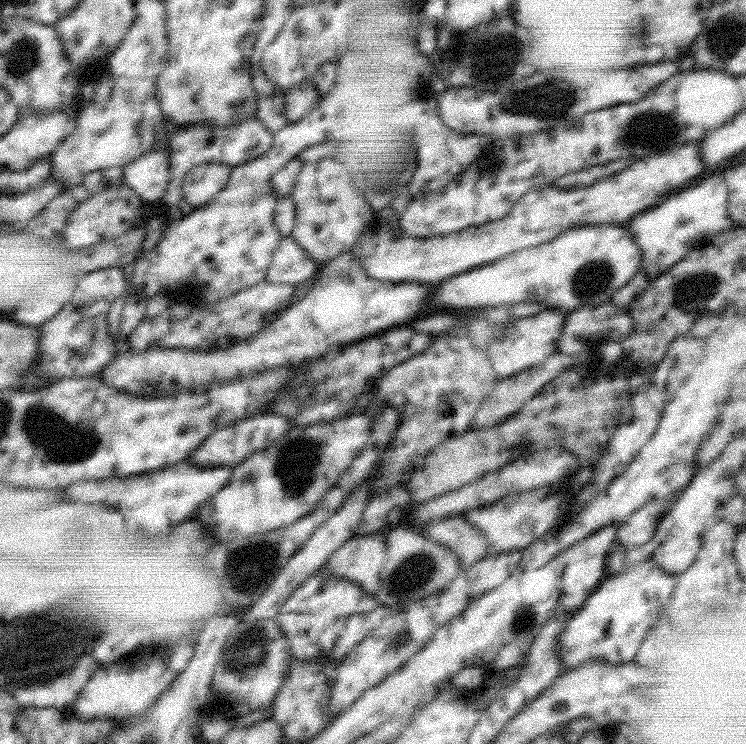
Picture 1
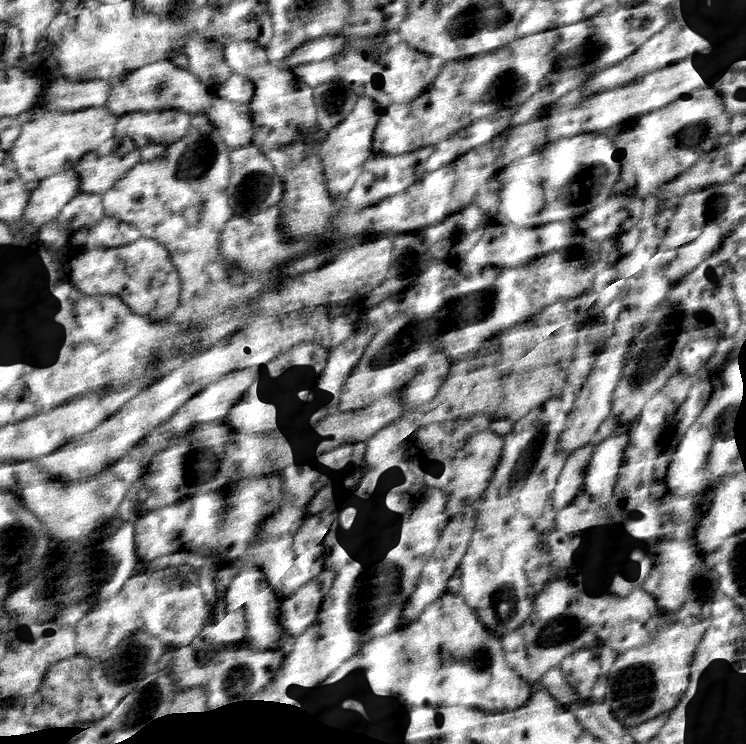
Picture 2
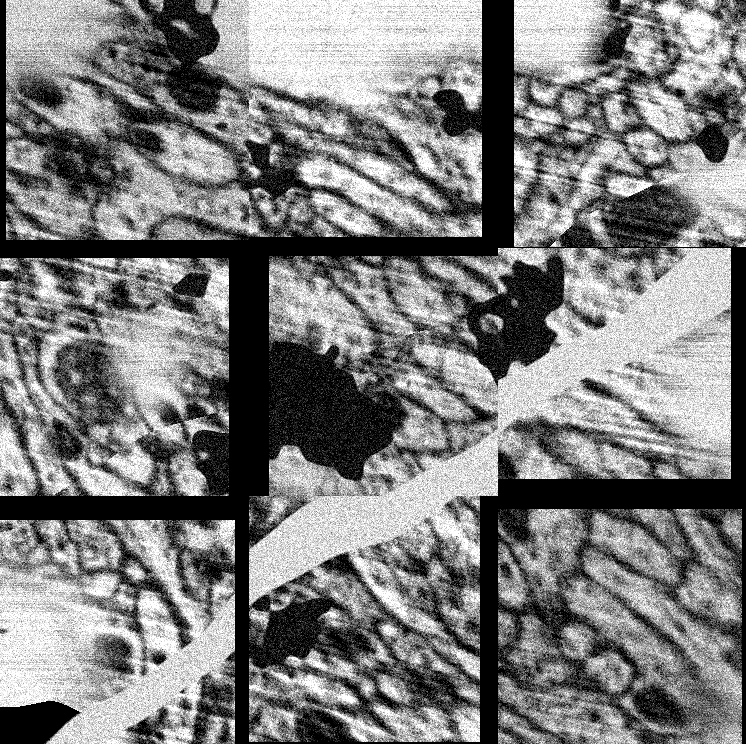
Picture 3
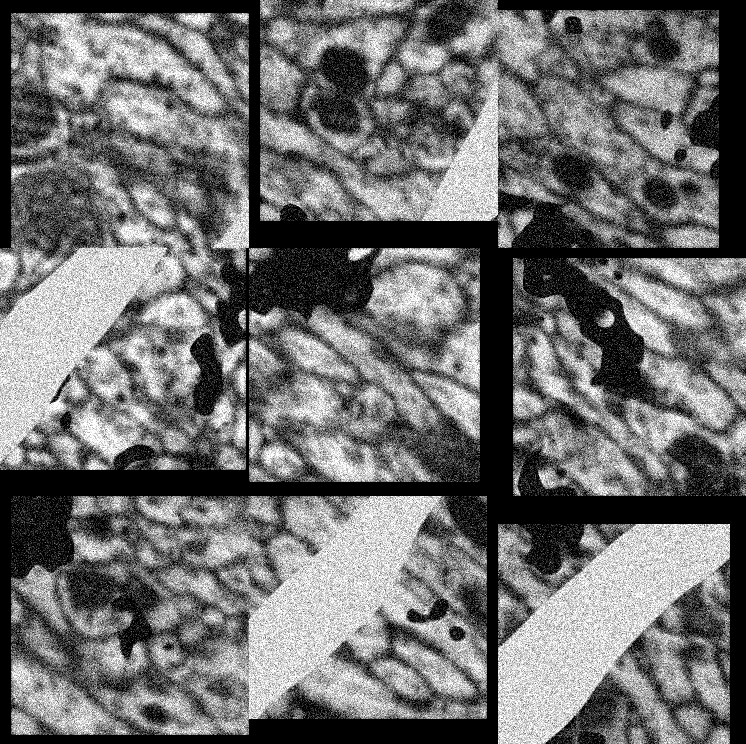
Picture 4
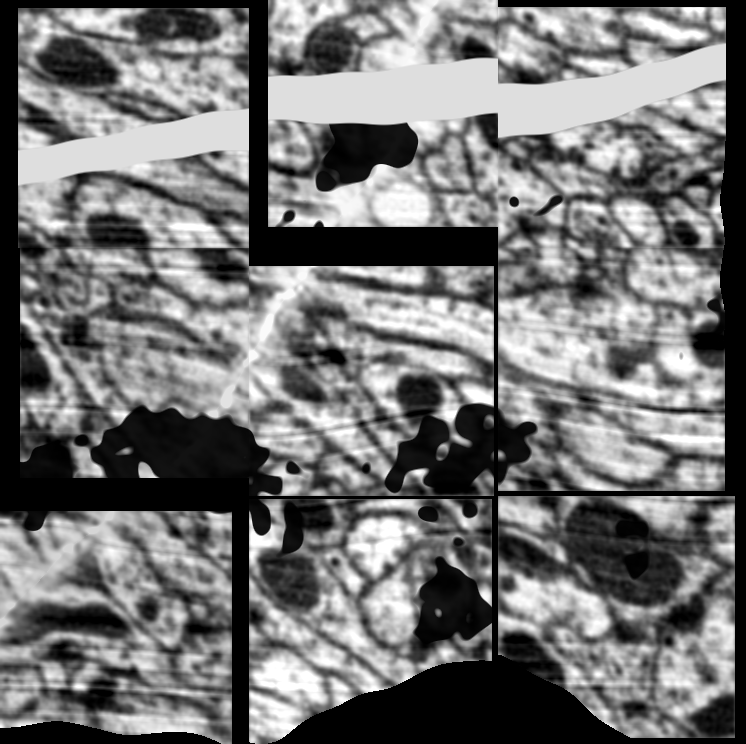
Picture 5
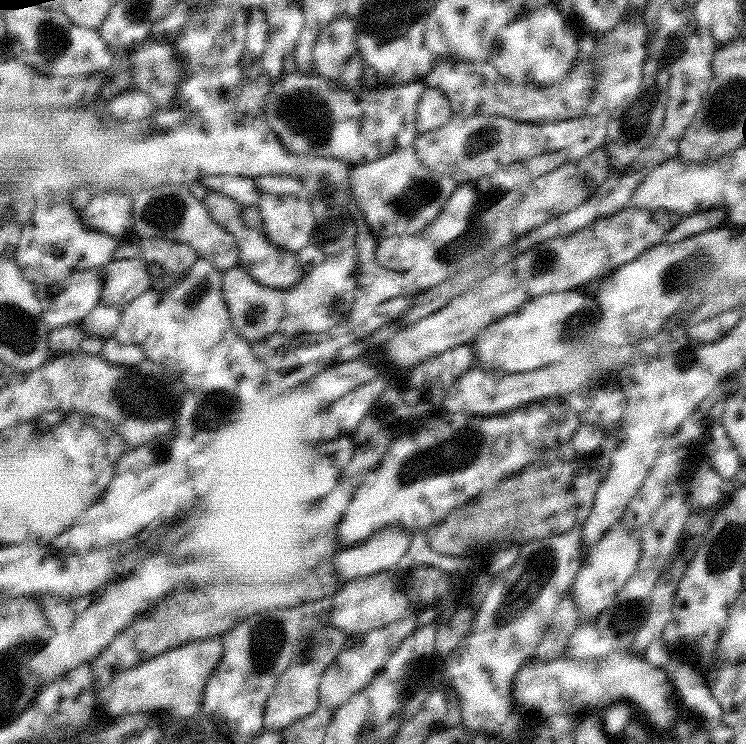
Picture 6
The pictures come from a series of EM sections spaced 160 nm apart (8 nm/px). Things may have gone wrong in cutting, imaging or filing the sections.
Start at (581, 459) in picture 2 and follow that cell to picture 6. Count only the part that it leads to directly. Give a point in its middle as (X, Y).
(551, 646)

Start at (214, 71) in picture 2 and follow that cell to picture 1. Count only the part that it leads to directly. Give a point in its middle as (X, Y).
(213, 2)

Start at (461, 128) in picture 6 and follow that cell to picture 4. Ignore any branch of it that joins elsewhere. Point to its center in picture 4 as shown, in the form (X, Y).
(663, 90)

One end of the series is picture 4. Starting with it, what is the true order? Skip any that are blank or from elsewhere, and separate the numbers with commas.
4, 3, 6, 2, 5, 1

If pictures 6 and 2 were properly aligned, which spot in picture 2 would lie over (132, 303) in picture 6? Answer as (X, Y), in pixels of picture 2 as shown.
(131, 178)

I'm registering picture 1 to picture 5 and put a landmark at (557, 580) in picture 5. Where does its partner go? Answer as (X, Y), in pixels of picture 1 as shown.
(120, 671)

